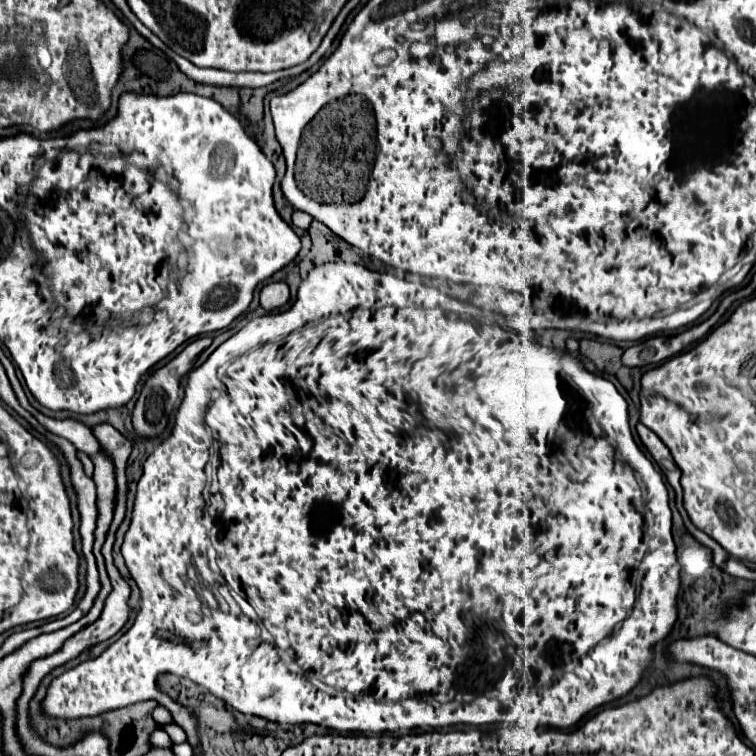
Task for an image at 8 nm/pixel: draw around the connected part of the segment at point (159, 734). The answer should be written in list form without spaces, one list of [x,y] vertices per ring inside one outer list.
[[[160,728],[160,730],[156,730],[156,732],[152,732],[150,735],[150,742],[152,742],[152,745],[160,748],[170,748],[173,746],[170,736],[168,736],[162,728]]]

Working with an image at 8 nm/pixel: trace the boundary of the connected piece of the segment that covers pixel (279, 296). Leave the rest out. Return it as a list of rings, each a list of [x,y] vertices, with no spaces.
[[[272,282],[266,284],[260,292],[260,306],[268,312],[282,308],[284,304],[288,304],[290,300],[290,292],[288,292],[288,284],[286,282]]]

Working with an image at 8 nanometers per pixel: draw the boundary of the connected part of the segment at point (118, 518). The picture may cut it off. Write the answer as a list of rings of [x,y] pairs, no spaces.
[[[98,424],[92,428],[92,434],[102,446],[104,456],[108,456],[114,464],[116,472],[116,508],[114,508],[114,520],[110,530],[116,530],[126,514],[126,460],[130,456],[130,442],[110,424]]]

